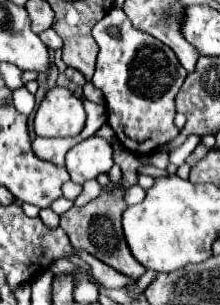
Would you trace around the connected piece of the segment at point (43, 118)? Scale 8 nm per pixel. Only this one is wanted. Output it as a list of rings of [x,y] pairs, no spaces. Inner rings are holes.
[[[52,87],[36,111],[34,131],[42,137],[76,137],[84,123],[82,101],[66,87]]]

